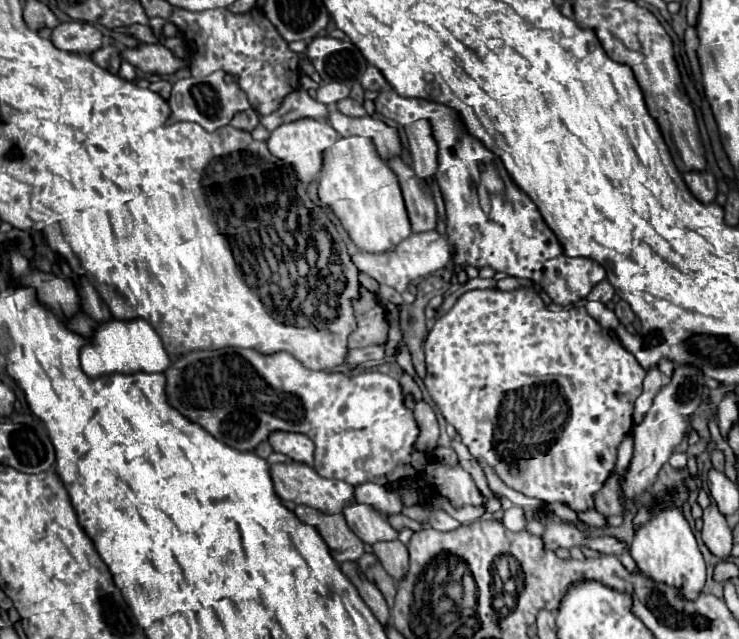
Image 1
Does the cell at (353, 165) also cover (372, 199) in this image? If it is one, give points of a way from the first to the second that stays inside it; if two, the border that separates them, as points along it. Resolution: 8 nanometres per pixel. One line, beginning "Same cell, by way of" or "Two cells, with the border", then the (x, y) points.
Same cell, by way of (366, 181)

